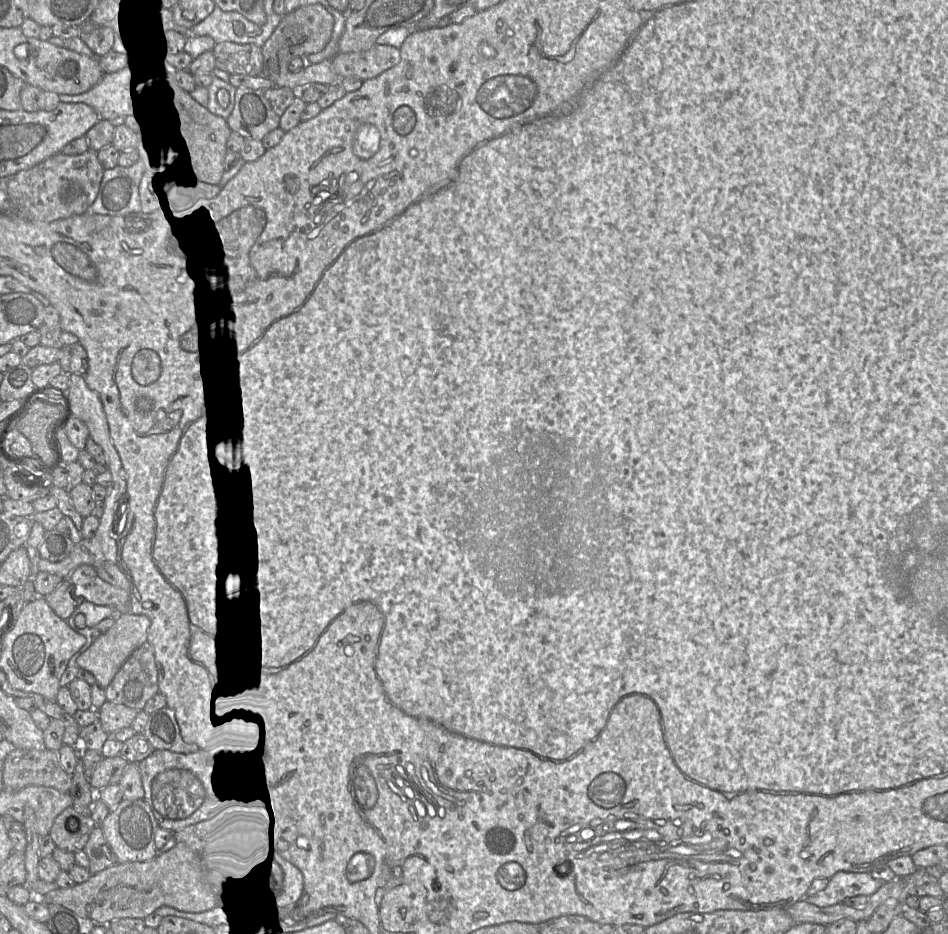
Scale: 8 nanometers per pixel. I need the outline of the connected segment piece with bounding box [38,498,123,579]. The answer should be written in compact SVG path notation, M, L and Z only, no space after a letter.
M123 498L116 503L116 508L105 508L99 519L100 524L92 538L82 538L74 545L70 554L62 561L52 563L44 559L38 562L40 572L47 572L68 579L70 574L81 565L91 565L94 568L103 564L116 564L118 560L118 542L116 526L123 519Z

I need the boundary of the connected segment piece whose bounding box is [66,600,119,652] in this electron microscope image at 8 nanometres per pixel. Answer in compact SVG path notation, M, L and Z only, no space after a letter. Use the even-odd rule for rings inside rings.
M82 600L76 607L72 615L66 620L67 624L76 632L82 634L86 638L86 643L82 646L82 652L94 642L93 630L105 618L116 617L119 611L110 606L93 604L89 601ZM83 614L86 619L84 628L78 628L75 624L76 616Z

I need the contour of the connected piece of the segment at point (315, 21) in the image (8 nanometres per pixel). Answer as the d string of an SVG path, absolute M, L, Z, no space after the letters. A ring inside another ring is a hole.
M320 4L305 5L284 15L270 38L261 47L263 54L262 75L271 80L275 87L287 87L293 90L301 90L308 84L312 83L331 85L339 81L338 75L333 69L332 59L326 59L315 64L306 64L306 66L299 72L291 72L288 68L290 61L294 57L306 57L310 54L322 51L331 39L333 27L334 17Z

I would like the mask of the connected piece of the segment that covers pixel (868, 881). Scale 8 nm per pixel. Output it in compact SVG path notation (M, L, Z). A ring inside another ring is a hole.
M841 871L829 878L828 885L813 896L804 898L809 903L826 907L842 903L846 899L858 895L870 896L883 883L873 878L870 873Z

